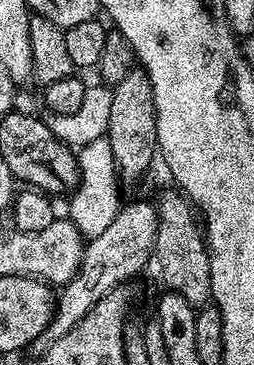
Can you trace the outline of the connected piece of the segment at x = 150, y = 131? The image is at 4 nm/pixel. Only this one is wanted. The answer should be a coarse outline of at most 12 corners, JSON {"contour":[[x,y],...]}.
{"contour":[[144,68],[112,86],[108,139],[120,180],[158,152],[155,95]]}

